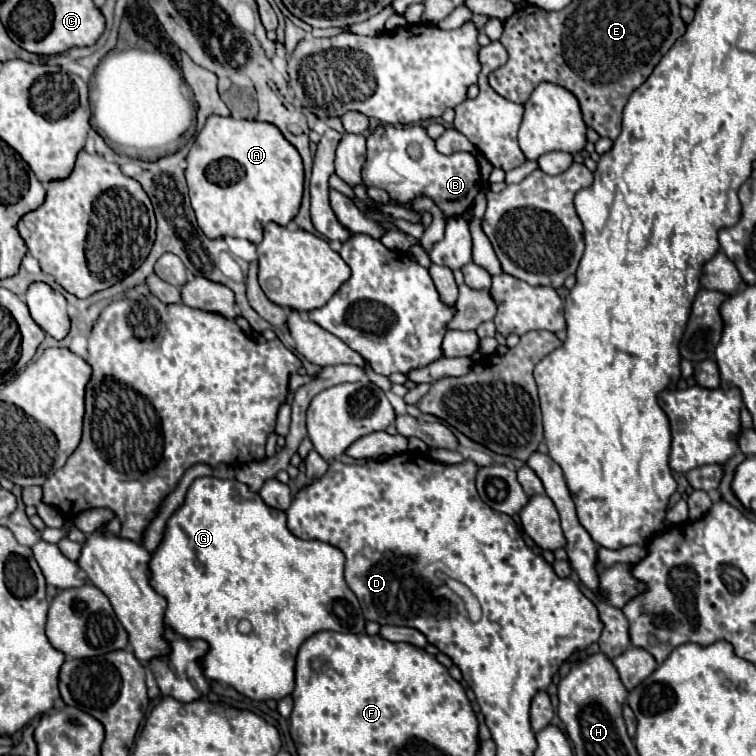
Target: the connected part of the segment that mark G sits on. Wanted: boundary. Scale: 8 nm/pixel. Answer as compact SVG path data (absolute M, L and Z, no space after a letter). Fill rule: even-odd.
M200 477L196 479L188 493L186 493L186 501L184 505L170 517L164 539L160 543L160 547L156 549L156 553L152 555L150 561L150 569L152 569L152 579L150 585L168 601L166 607L166 627L172 627L176 633L180 633L186 639L204 639L210 645L210 651L206 653L202 667L204 667L204 675L210 681L220 681L226 685L232 685L238 693L254 699L254 701L280 701L288 695L292 695L294 691L294 659L296 653L300 649L300 645L314 633L318 631L340 631L340 633L354 633L360 635L366 631L366 619L362 615L362 607L356 599L356 595L350 591L350 587L344 581L344 555L340 549L322 543L322 541L304 541L294 537L288 527L286 527L286 513L272 509L268 505L264 505L264 501L260 499L258 493L248 491L248 487L244 483L238 483L234 479L216 479L216 477ZM240 619L248 619L252 623L252 633L250 635L242 635L238 631L238 621Z

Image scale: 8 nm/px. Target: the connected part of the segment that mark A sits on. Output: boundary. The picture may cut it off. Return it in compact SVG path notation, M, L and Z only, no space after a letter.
M212 115L194 141L186 163L192 209L208 239L242 237L258 245L262 225L274 221L286 227L300 209L302 159L272 123Z

